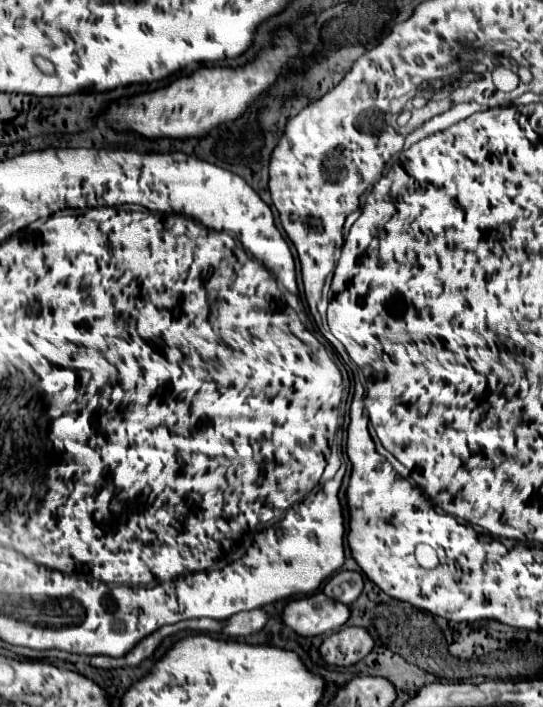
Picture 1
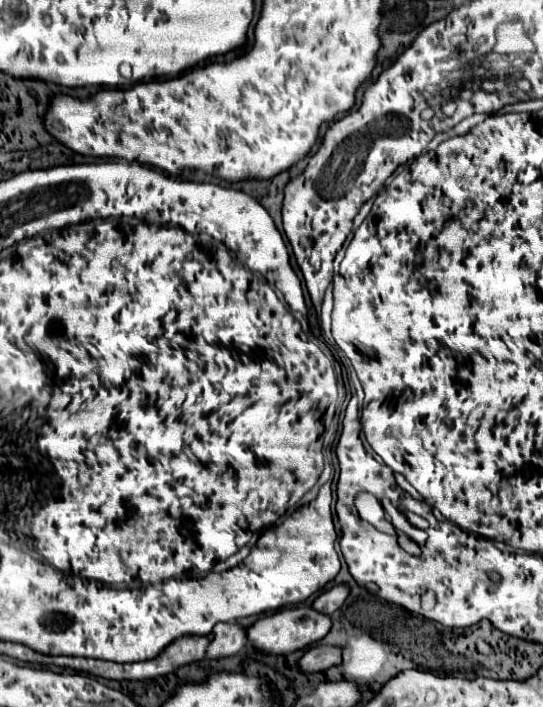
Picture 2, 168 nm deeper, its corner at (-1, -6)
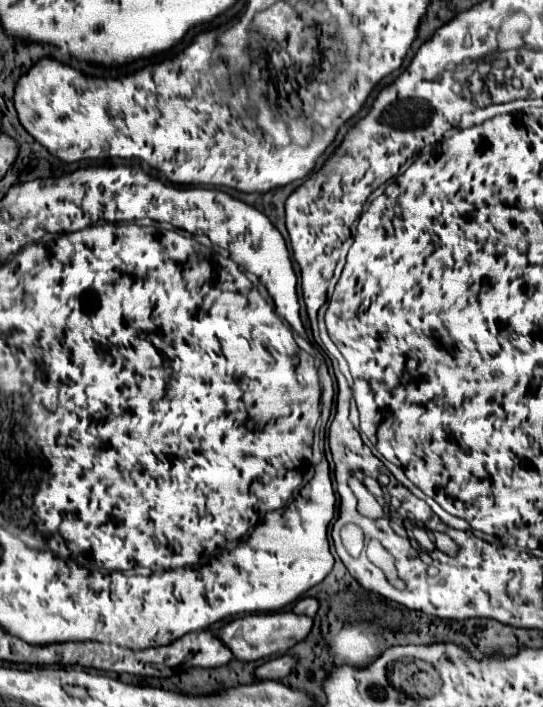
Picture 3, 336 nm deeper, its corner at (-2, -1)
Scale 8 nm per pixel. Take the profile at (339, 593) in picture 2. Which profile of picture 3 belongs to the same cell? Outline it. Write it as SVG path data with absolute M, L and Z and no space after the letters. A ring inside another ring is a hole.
M302 598L296 606L294 606L294 612L298 614L306 614L306 616L316 616L318 612L318 600L316 598Z

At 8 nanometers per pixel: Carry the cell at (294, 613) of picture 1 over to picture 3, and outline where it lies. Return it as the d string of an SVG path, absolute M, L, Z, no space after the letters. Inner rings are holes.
M290 610L288 612L268 612L268 614L248 614L248 616L236 618L230 624L226 624L222 630L218 630L218 636L222 636L226 644L230 644L230 650L234 652L238 660L252 662L252 660L262 660L274 654L288 652L294 644L298 644L310 634L312 626L314 626L314 620L310 616L294 614Z

